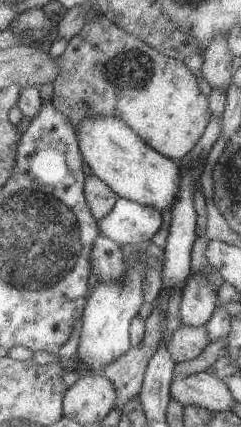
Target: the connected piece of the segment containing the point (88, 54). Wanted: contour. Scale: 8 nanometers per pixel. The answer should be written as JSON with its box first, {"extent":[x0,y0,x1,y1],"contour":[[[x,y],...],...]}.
{"extent":[50,16,210,162],"contour":[[[94,16],[80,32],[67,40],[66,49],[58,57],[58,76],[52,84],[54,90],[50,104],[75,129],[86,116],[112,116],[126,124],[149,148],[176,162],[192,150],[210,120],[207,96],[202,95],[196,78],[184,62],[156,52],[136,35],[114,26],[104,16]]]}

